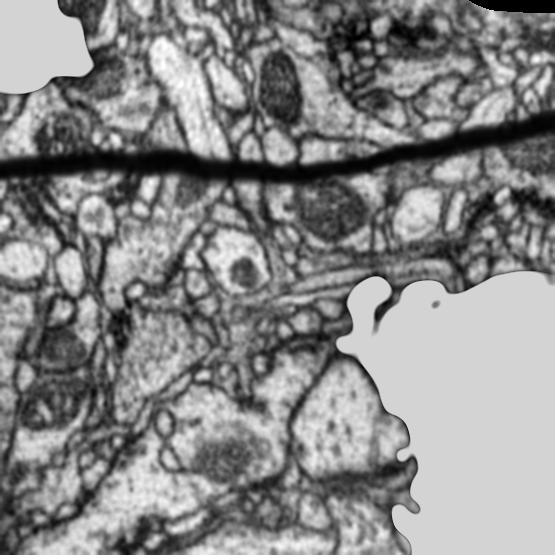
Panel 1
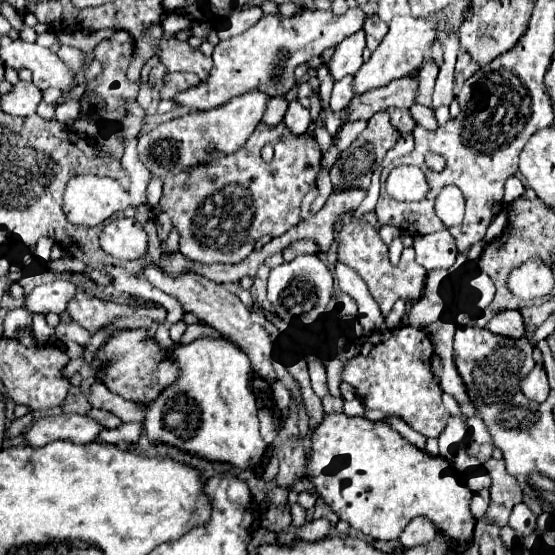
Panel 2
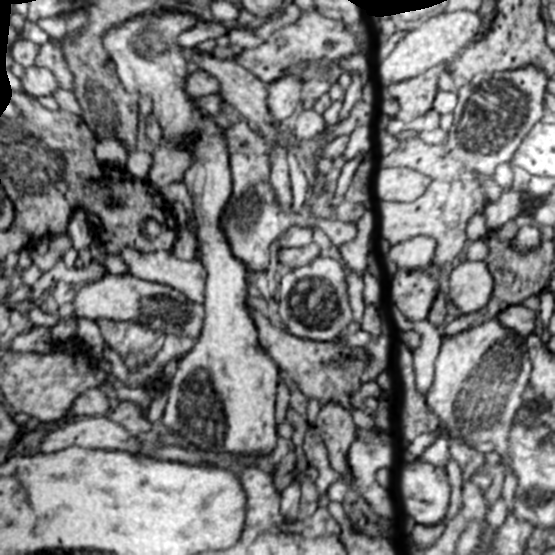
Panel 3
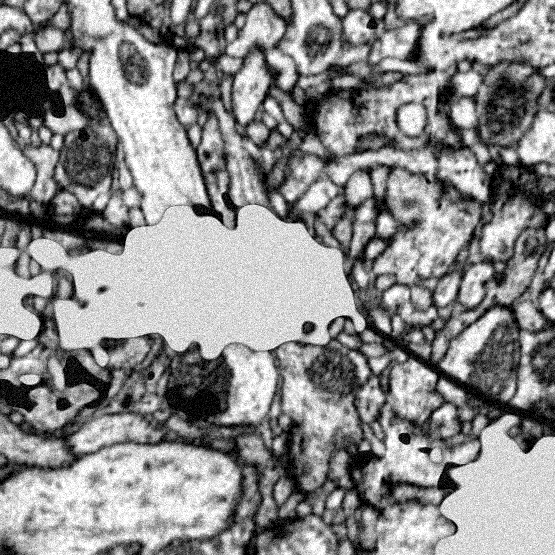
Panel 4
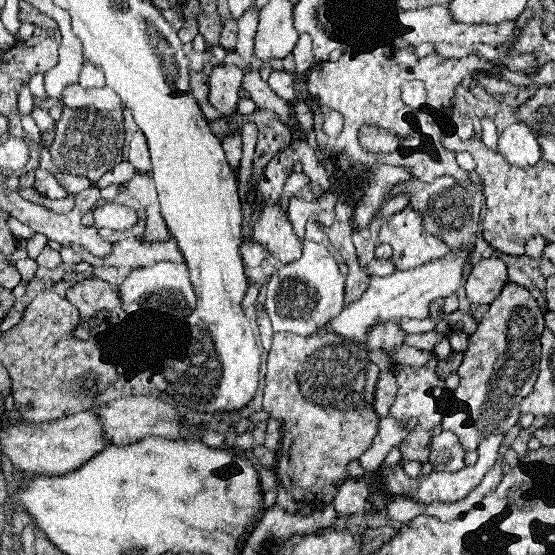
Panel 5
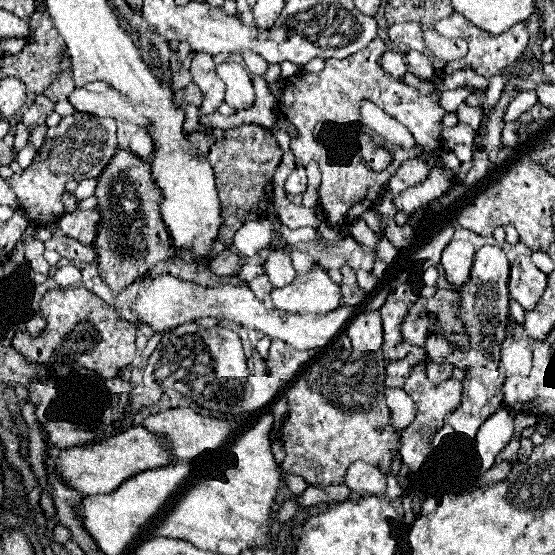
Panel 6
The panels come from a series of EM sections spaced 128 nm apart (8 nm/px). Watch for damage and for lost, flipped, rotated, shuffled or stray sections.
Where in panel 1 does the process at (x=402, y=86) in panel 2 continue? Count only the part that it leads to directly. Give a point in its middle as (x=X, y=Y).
(x=120, y=95)

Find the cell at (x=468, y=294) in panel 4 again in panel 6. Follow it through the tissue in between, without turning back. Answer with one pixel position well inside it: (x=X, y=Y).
(x=458, y=260)

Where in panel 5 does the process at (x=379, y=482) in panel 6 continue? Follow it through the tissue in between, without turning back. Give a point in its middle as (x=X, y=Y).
(x=352, y=500)

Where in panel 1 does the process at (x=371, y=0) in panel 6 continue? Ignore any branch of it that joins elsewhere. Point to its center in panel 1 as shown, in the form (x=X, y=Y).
(x=225, y=86)

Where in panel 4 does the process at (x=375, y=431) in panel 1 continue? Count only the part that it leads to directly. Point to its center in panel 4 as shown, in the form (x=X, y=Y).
(x=227, y=372)

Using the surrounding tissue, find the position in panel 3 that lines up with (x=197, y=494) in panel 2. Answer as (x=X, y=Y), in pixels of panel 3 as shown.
(x=216, y=513)

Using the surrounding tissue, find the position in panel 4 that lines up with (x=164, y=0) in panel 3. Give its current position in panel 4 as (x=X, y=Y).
(x=151, y=33)

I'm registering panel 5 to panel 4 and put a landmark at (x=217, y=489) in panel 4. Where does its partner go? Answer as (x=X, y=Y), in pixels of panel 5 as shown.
(x=210, y=494)

